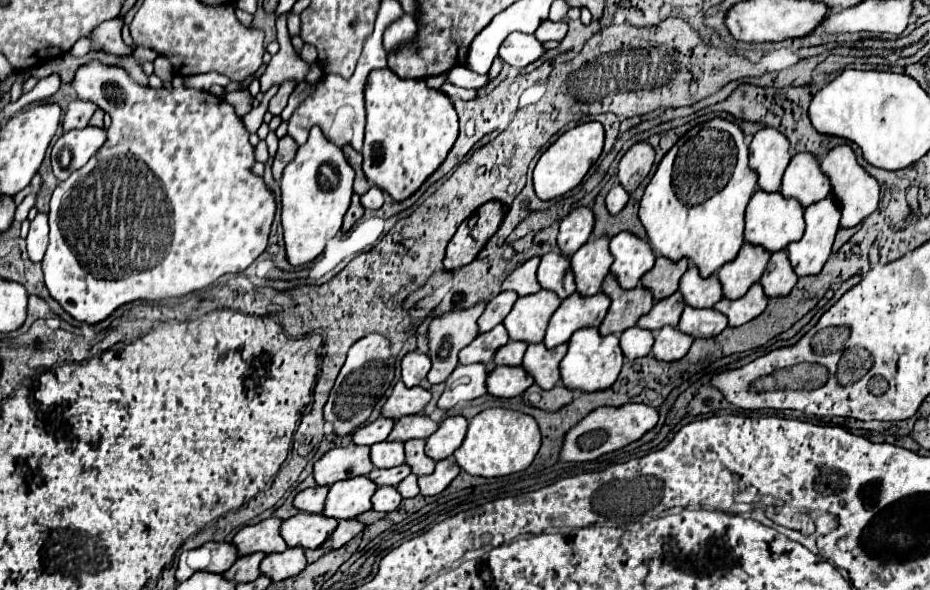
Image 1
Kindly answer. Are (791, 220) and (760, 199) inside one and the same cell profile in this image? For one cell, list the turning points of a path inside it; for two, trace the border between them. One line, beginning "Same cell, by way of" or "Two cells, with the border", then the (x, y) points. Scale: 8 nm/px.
Same cell, by way of (771, 214)

